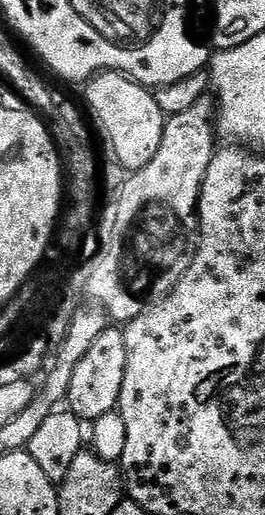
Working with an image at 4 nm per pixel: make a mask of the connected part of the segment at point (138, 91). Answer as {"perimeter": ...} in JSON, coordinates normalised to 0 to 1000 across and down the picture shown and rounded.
{"perimeter":[[[381,138],[374,146],[328,155],[321,169],[332,169],[317,177],[317,192],[332,198],[328,221],[355,241],[358,260],[385,278],[392,268],[411,297],[483,336],[566,320],[581,297],[596,297],[596,282],[611,282],[626,229],[611,212],[596,212],[585,183],[442,138]]]}

